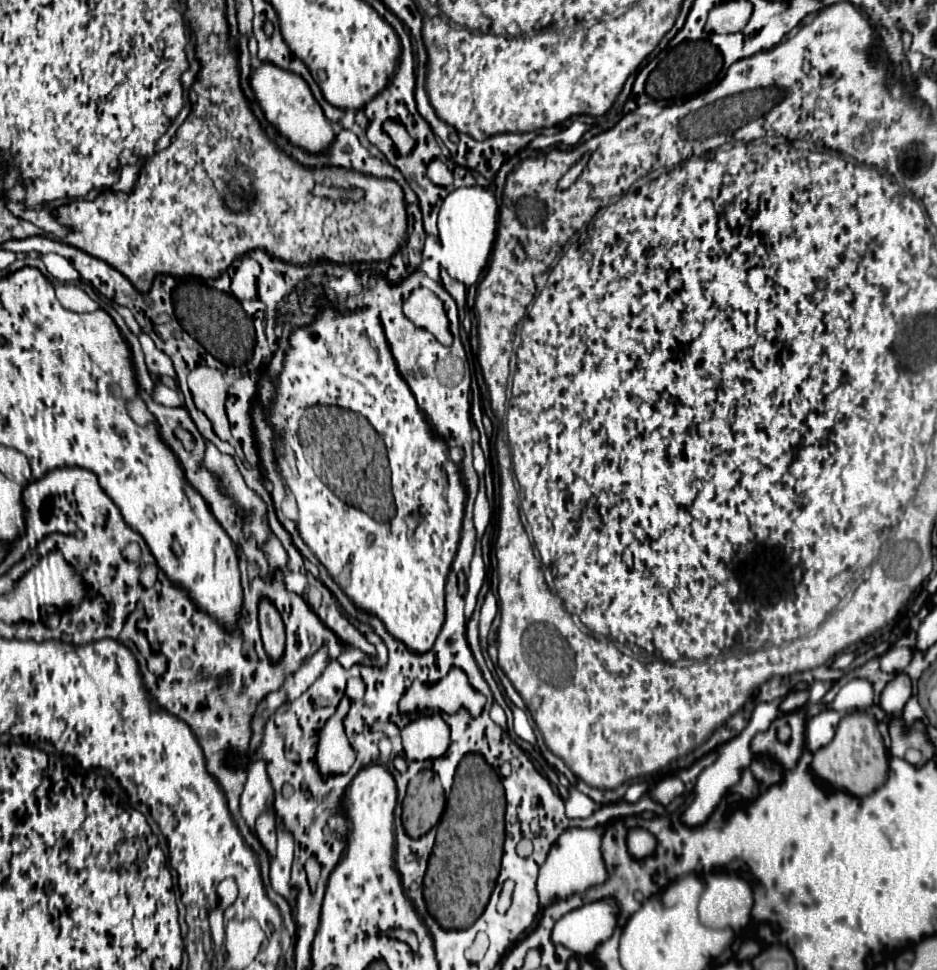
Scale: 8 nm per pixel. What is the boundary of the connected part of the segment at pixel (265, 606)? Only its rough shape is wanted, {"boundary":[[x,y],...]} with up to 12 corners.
{"boundary":[[268,598],[258,606],[264,650],[284,654],[284,622]]}

